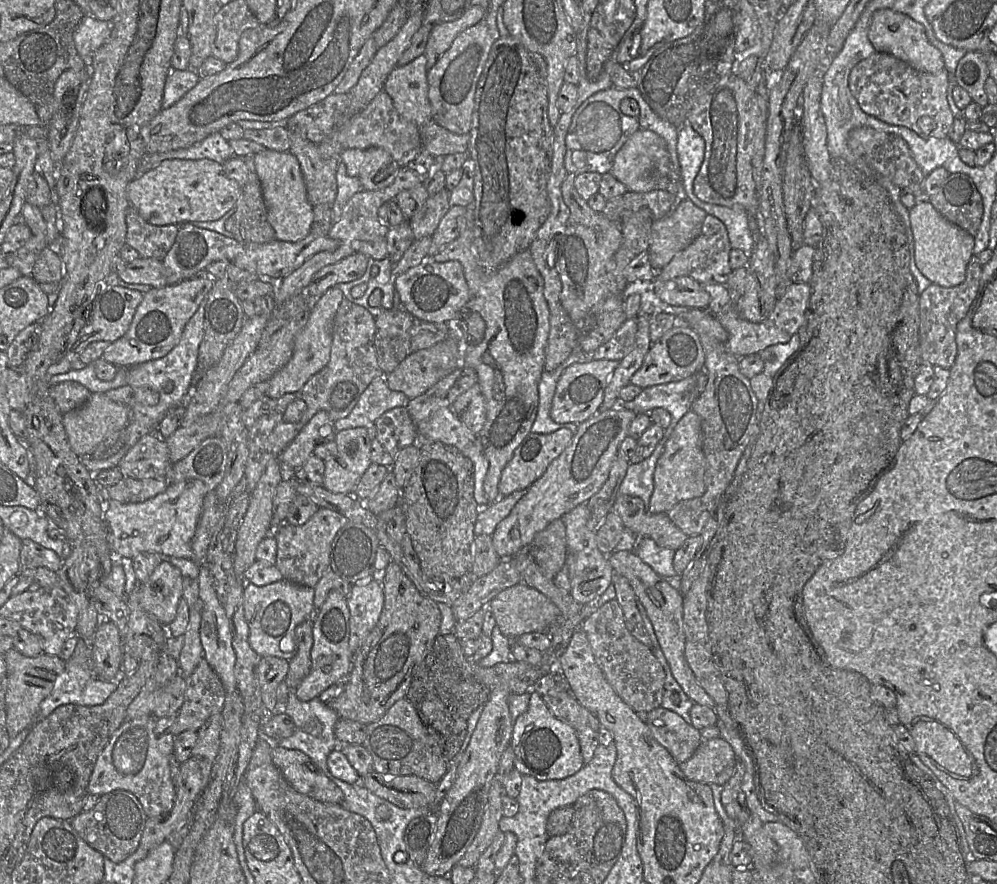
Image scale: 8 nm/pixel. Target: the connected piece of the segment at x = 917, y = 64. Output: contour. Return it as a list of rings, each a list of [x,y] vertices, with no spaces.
[[[888,8],[875,11],[868,38],[876,52],[893,55],[915,69],[934,74],[945,68],[940,51],[928,40],[924,27],[903,13]]]

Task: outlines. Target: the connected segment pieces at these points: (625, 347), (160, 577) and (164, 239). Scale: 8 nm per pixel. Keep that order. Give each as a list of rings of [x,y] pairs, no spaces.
[[[637,317],[627,318],[610,340],[599,346],[591,357],[595,360],[622,360],[636,340]]]
[[[165,558],[148,581],[138,584],[140,607],[166,627],[176,617],[179,602],[183,597],[182,585],[181,571],[170,562],[169,558]]]
[[[130,206],[126,212],[126,244],[136,249],[140,257],[162,260],[175,242],[179,227],[175,224],[156,226],[144,220]]]

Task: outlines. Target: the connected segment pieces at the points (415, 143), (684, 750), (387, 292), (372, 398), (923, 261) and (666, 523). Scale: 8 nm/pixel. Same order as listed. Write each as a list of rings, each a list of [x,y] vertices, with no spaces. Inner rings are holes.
[[[382,89],[370,103],[338,130],[343,147],[366,150],[379,147],[386,150],[400,167],[413,161],[422,150],[420,128],[403,118],[395,109],[390,96]]]
[[[658,707],[646,715],[645,720],[653,738],[668,750],[677,763],[689,759],[700,743],[700,731],[680,715]]]
[[[368,257],[367,268],[361,278],[347,283],[340,283],[334,287],[338,287],[345,298],[352,303],[363,306],[376,318],[384,309],[393,308],[393,296],[395,293],[393,266],[394,263],[389,258],[374,260]],[[363,283],[367,283],[364,294],[359,298],[353,297],[351,294],[352,288]],[[375,289],[382,291],[382,301],[380,306],[372,307],[369,305],[368,300]]]
[[[376,377],[361,394],[351,413],[334,422],[336,432],[356,427],[370,428],[386,411],[395,407],[406,407],[407,396],[391,390],[384,377]]]
[[[929,201],[916,203],[909,210],[909,218],[919,271],[939,286],[953,287],[961,284],[965,280],[968,263],[974,255],[975,237],[946,220]]]
[[[618,494],[613,511],[621,517],[625,529],[638,537],[651,538],[662,548],[676,551],[688,538],[667,513],[649,512],[638,497]]]

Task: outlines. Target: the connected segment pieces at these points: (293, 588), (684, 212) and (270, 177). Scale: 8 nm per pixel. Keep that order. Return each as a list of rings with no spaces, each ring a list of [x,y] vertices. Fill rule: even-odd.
[[[285,579],[257,586],[246,582],[244,587],[244,615],[249,627],[249,644],[260,656],[275,656],[291,660],[296,654],[296,627],[312,619],[315,613],[314,589]]]
[[[685,198],[677,208],[651,227],[648,248],[650,264],[660,270],[700,234],[707,213]]]
[[[265,148],[252,158],[260,179],[263,198],[267,207],[267,219],[275,231],[277,240],[297,242],[310,234],[313,222],[313,206],[307,198],[307,191],[297,158],[288,152],[278,152]]]

